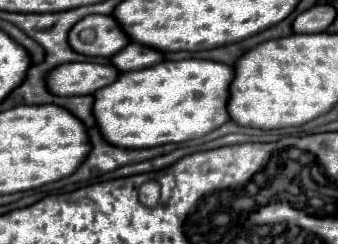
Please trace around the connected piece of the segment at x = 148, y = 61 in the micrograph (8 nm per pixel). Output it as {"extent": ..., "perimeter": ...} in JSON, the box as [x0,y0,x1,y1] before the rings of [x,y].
{"extent":[111,43,163,71],"perimeter":[[[131,43],[125,45],[125,49],[121,49],[121,53],[111,57],[111,65],[119,71],[135,71],[135,69],[145,69],[151,67],[155,63],[163,61],[163,55],[155,49],[149,49],[145,45],[139,43]]]}

